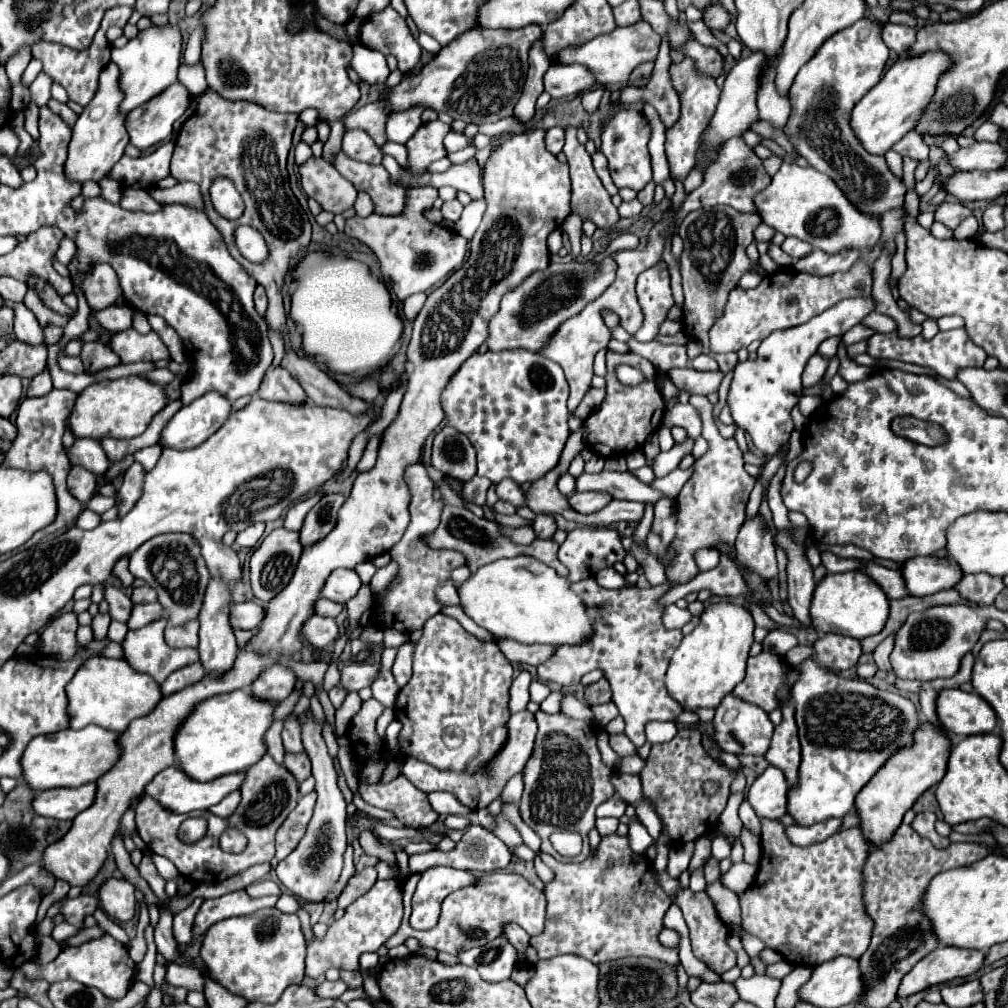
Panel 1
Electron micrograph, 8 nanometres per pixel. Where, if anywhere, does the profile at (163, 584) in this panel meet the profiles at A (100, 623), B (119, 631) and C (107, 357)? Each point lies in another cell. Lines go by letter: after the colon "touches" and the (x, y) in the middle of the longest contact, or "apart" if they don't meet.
A: apart
B: apart
C: apart

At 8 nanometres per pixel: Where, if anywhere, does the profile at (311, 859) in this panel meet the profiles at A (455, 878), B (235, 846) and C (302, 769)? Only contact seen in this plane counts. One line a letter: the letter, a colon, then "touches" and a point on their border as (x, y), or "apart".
A: apart
B: apart
C: touches (309, 761)

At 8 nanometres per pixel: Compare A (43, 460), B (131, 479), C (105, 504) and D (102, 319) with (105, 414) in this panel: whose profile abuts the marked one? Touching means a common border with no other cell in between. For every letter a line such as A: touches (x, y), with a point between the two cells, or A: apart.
A: touches (71, 410)
B: apart
C: apart
D: apart

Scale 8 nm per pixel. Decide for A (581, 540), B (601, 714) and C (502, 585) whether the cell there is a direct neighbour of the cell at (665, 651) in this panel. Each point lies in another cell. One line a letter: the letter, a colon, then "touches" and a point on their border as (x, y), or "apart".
A: touches (581, 579)
B: touches (616, 706)
C: touches (586, 617)

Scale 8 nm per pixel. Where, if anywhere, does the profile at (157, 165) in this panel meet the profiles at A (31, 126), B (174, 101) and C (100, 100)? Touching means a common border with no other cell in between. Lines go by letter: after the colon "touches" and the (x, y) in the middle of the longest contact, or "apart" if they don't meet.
A: apart
B: touches (165, 140)
C: touches (115, 163)

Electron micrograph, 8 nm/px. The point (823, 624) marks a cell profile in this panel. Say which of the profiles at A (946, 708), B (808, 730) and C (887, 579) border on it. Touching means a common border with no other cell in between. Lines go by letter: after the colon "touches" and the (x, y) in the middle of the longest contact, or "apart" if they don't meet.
A: apart
B: apart
C: touches (876, 583)

